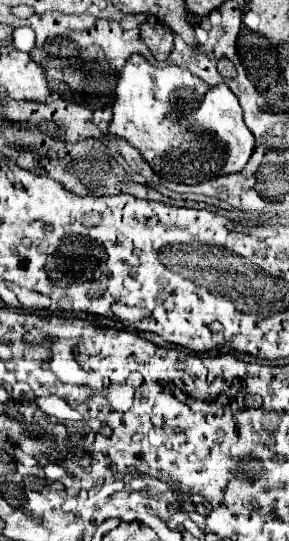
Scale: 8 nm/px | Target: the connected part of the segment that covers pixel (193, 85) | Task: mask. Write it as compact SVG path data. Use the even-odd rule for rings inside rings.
M131 55L119 73L109 133L131 143L161 179L177 183L201 183L213 177L237 173L245 167L255 147L253 133L243 121L243 109L225 83L211 87L187 69L177 65L153 67L141 55ZM167 153L187 155L191 163L167 163Z

